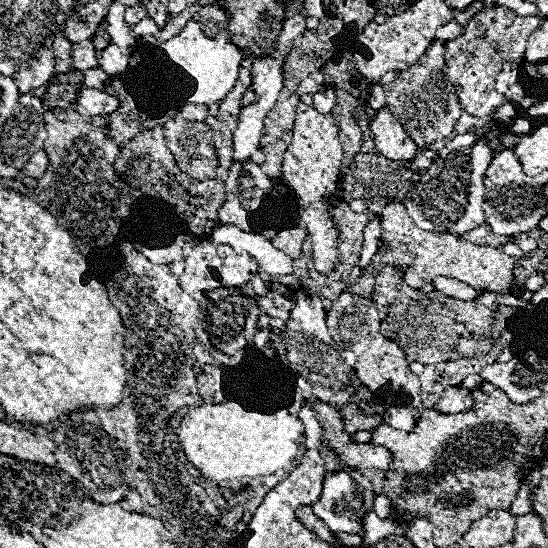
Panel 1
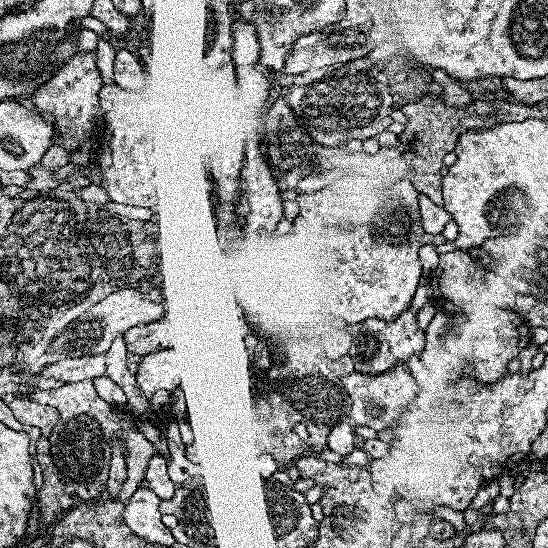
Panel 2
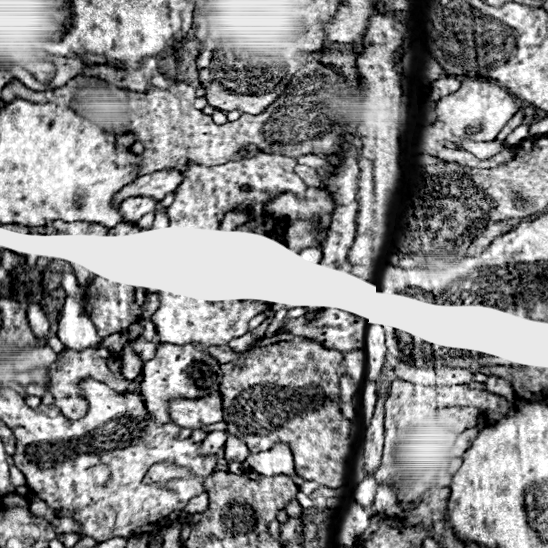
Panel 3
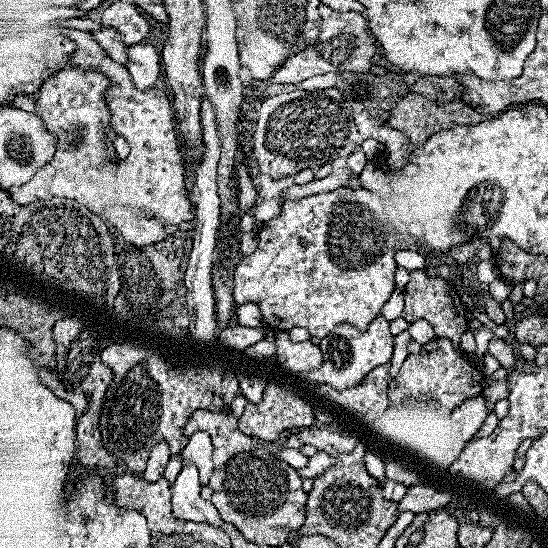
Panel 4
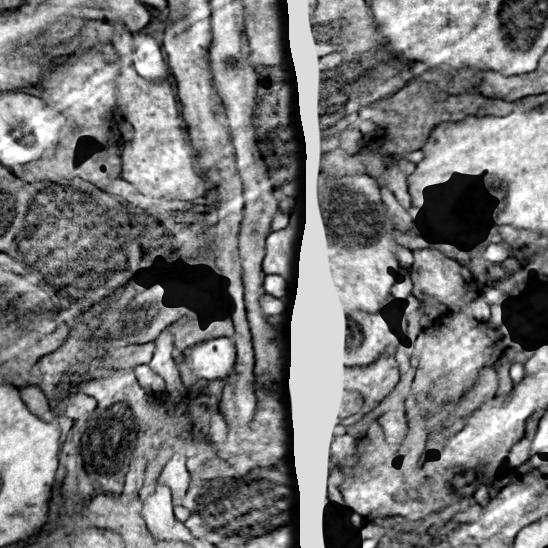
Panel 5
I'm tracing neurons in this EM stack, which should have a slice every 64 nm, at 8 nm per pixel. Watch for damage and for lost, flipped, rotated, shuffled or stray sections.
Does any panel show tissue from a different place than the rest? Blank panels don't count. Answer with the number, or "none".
1

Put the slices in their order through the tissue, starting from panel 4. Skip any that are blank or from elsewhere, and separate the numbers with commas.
4, 5, 2, 3

